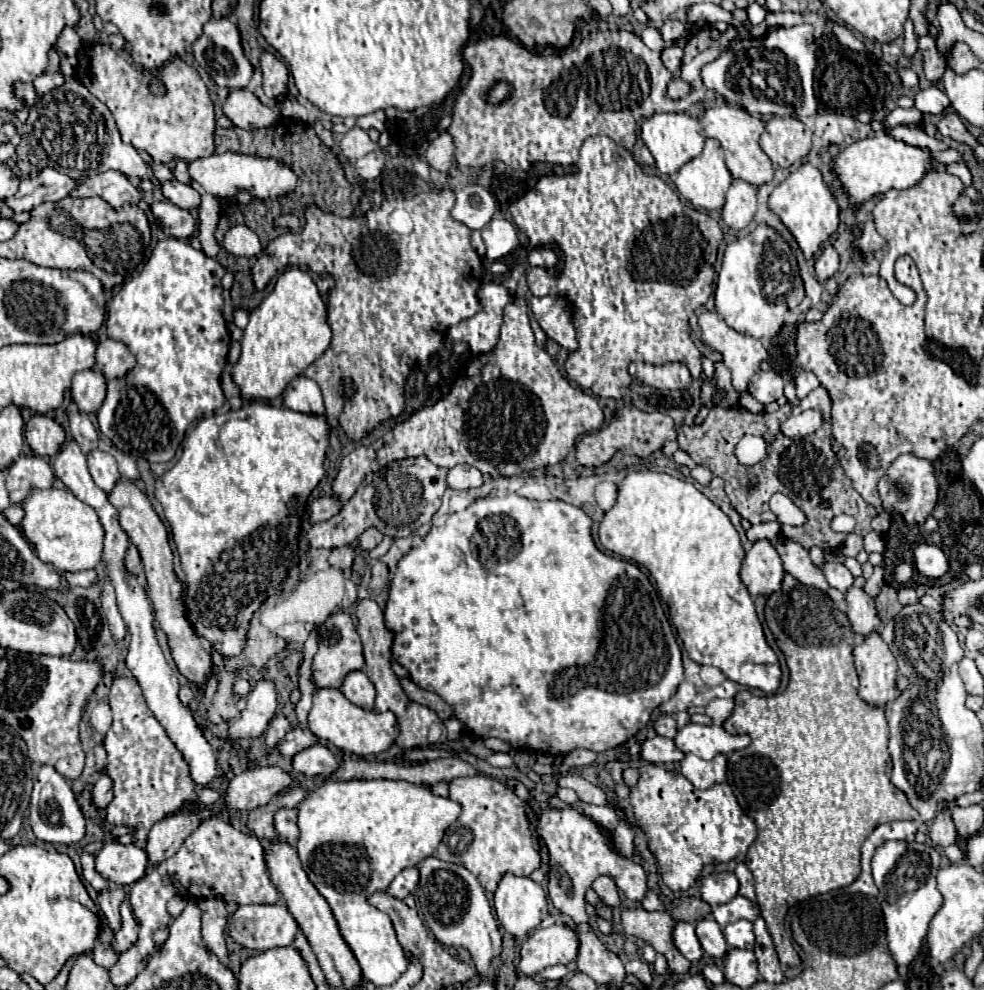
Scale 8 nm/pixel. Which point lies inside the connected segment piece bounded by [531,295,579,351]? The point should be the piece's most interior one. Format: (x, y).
(551, 313)

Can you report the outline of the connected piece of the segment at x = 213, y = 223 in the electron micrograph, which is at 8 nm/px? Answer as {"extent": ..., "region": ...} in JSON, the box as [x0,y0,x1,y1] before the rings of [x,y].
{"extent":[191,183,219,257],"region":[[[191,183],[193,189],[199,191],[201,195],[201,205],[199,205],[199,243],[201,243],[201,249],[207,257],[215,257],[219,253],[219,243],[215,239],[215,229],[217,229],[217,221],[219,221],[219,199],[211,193],[207,193],[199,183]]]}

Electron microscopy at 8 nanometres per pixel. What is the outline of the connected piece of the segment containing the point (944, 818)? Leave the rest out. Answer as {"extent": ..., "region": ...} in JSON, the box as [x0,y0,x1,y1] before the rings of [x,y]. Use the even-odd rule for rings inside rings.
{"extent":[929,811,957,847],"region":[[[943,811],[935,817],[933,825],[929,827],[929,839],[935,847],[949,847],[955,843],[957,831],[955,831],[955,825],[951,821],[949,811]]]}

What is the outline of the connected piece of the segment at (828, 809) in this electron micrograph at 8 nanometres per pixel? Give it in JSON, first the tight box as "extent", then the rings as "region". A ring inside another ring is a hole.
{"extent":[723,573,919,965],"region":[[[785,573],[783,577],[783,585],[779,591],[775,591],[773,595],[767,597],[767,603],[765,603],[765,621],[777,641],[777,647],[783,651],[785,655],[785,661],[787,661],[787,667],[789,667],[789,685],[782,693],[769,694],[763,696],[753,695],[750,691],[739,691],[735,695],[735,709],[731,713],[729,719],[725,719],[723,727],[727,733],[747,733],[751,737],[751,743],[745,747],[745,749],[739,749],[739,751],[733,751],[729,755],[729,773],[727,773],[727,783],[733,787],[733,793],[737,797],[737,803],[741,805],[741,809],[755,821],[757,825],[757,839],[755,843],[747,849],[747,855],[745,855],[745,865],[749,867],[749,871],[753,873],[755,877],[755,893],[757,893],[757,905],[761,909],[761,917],[765,919],[767,923],[767,931],[773,939],[773,945],[775,945],[775,951],[777,951],[777,957],[783,965],[799,965],[801,959],[797,955],[797,951],[787,943],[783,943],[783,931],[781,931],[781,925],[783,925],[783,919],[785,919],[785,913],[791,905],[795,905],[797,901],[803,901],[803,899],[809,899],[809,897],[815,897],[815,895],[821,895],[821,893],[827,893],[827,891],[833,891],[833,889],[841,889],[849,883],[853,883],[861,871],[861,865],[859,865],[859,849],[863,845],[863,841],[867,839],[867,835],[881,823],[889,823],[889,821],[897,821],[897,819],[919,819],[919,813],[909,805],[907,797],[903,791],[897,791],[897,787],[893,787],[891,783],[891,769],[893,769],[893,763],[891,763],[891,755],[887,751],[887,741],[889,741],[889,727],[887,727],[887,721],[885,721],[885,713],[883,709],[877,709],[877,707],[869,707],[867,703],[861,703],[861,699],[857,699],[857,673],[855,673],[855,667],[853,667],[853,647],[855,647],[855,633],[853,633],[853,627],[847,619],[847,615],[843,611],[837,609],[837,605],[831,601],[831,597],[815,587],[807,587],[803,583],[799,583],[793,575]]]}

